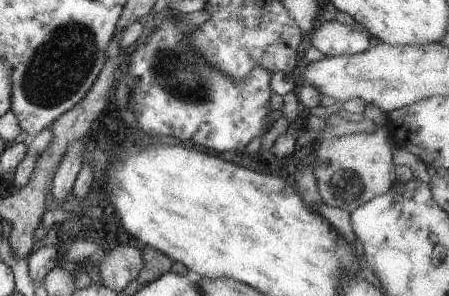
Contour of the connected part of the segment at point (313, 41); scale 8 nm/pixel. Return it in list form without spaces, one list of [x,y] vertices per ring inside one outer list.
[[[334,19],[322,21],[305,38],[305,44],[313,47],[324,57],[351,56],[370,49],[370,36],[360,24],[346,26]]]

